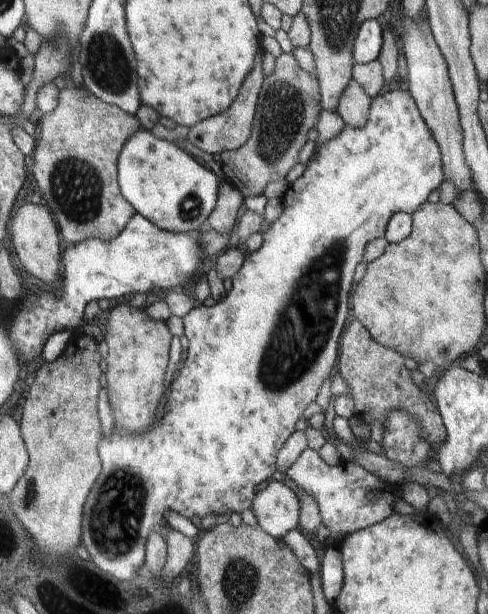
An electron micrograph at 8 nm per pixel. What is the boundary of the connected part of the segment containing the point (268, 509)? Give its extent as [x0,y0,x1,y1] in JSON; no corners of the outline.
[252,481,300,538]

